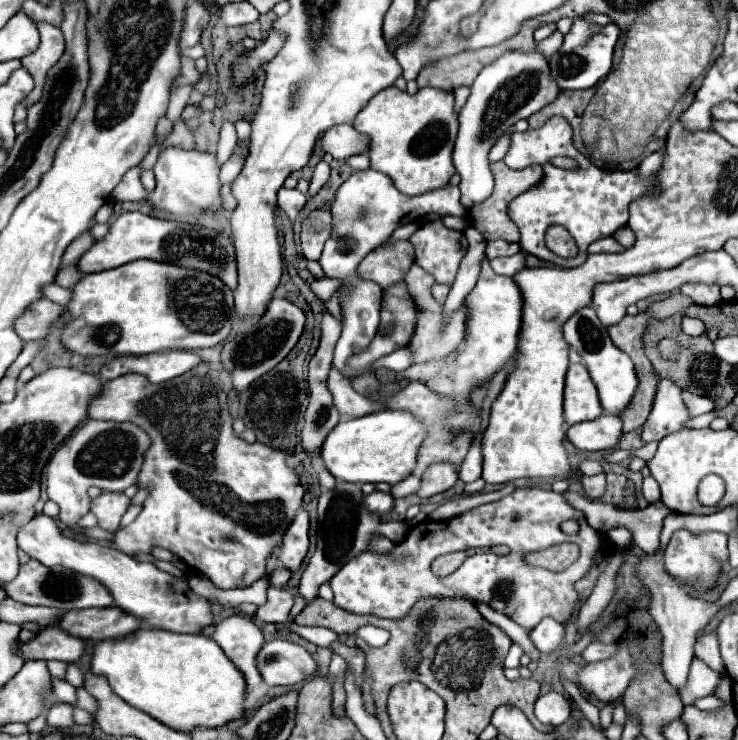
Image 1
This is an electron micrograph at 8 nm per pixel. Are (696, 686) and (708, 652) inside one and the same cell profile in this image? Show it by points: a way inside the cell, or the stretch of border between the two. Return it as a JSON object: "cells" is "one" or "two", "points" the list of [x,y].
{"cells":"two","points":[[695,657],[700,658],[709,668],[719,673]]}

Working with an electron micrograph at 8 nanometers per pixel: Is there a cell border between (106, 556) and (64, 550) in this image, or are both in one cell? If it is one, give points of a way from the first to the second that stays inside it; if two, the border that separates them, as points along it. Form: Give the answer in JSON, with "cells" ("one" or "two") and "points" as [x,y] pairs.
{"cells":"one","points":[[71,557]]}

